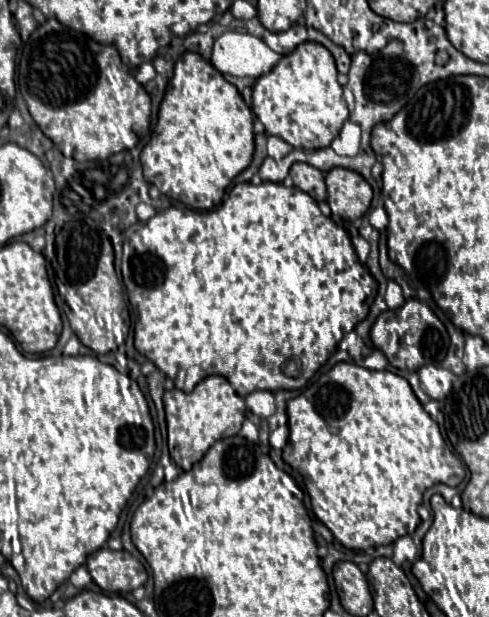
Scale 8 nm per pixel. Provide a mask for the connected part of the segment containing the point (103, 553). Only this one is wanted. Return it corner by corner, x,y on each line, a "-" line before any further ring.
108,546
88,556
86,568
104,592
132,592
148,578
144,566
130,552
116,552

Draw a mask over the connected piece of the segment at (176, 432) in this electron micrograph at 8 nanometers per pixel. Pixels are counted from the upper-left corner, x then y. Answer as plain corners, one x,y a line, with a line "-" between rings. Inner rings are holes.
208,376
188,394
178,388
164,392
164,408
168,450
173,462
182,471
189,471
198,460
202,460
216,440
238,434
246,414
244,400
234,392
224,376

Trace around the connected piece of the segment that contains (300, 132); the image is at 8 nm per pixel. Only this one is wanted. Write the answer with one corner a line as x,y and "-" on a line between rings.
304,42
294,52
286,54
272,72
260,76
252,88
252,108
264,124
266,134
280,136
290,146
302,150
330,146
344,120
348,120
348,104
336,76
334,58
320,44

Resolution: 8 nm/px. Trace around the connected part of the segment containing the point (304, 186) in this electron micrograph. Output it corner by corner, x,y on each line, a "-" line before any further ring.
294,164
290,168
290,178
296,188
308,192
316,202
326,200
326,186
324,186
324,174
310,166
310,164

